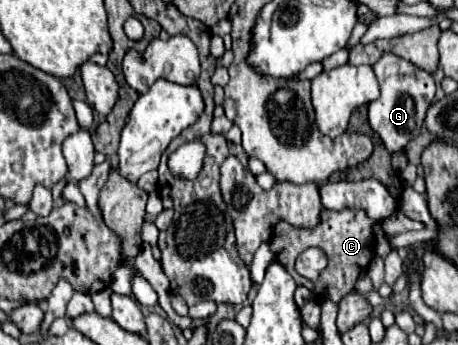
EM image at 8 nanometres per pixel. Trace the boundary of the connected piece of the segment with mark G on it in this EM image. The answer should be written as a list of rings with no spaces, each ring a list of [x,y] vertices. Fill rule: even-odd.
[[[384,53],[372,65],[372,69],[380,83],[380,97],[370,103],[368,119],[370,119],[372,129],[380,135],[386,149],[390,153],[398,153],[402,147],[410,143],[410,139],[414,139],[420,133],[426,111],[432,105],[432,99],[436,93],[436,83],[434,83],[432,73],[428,73],[426,69],[394,53]]]

